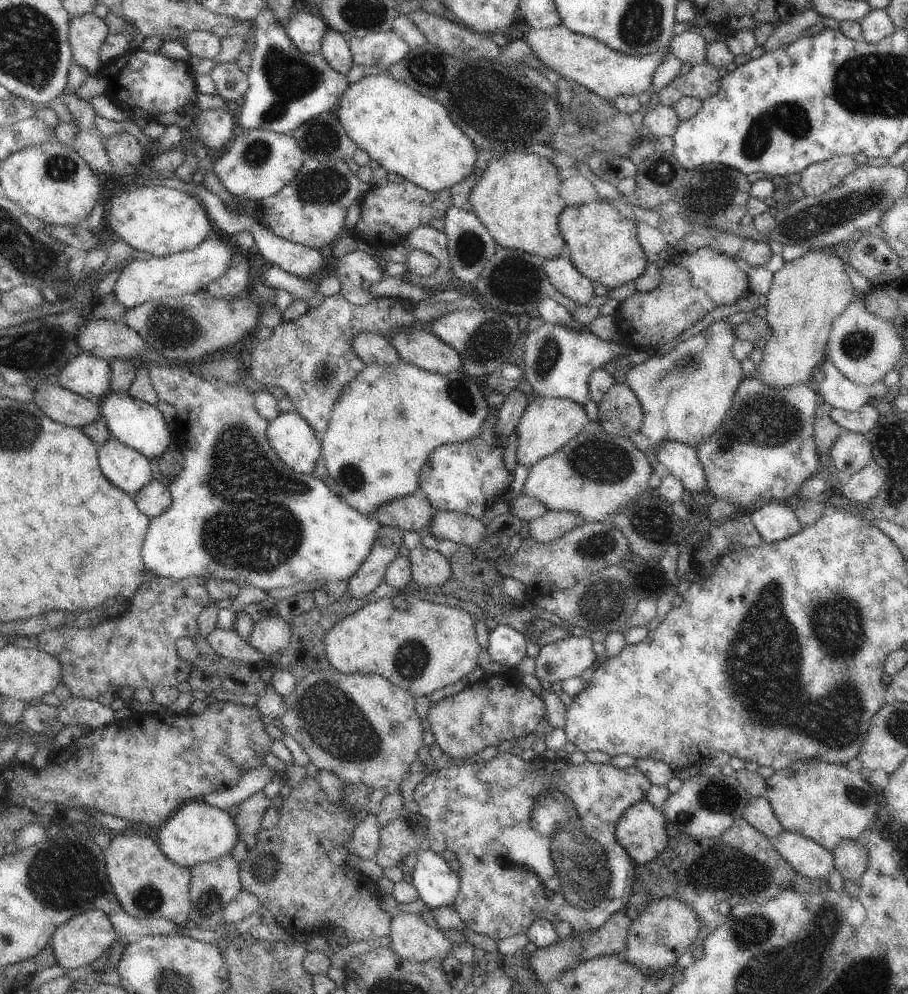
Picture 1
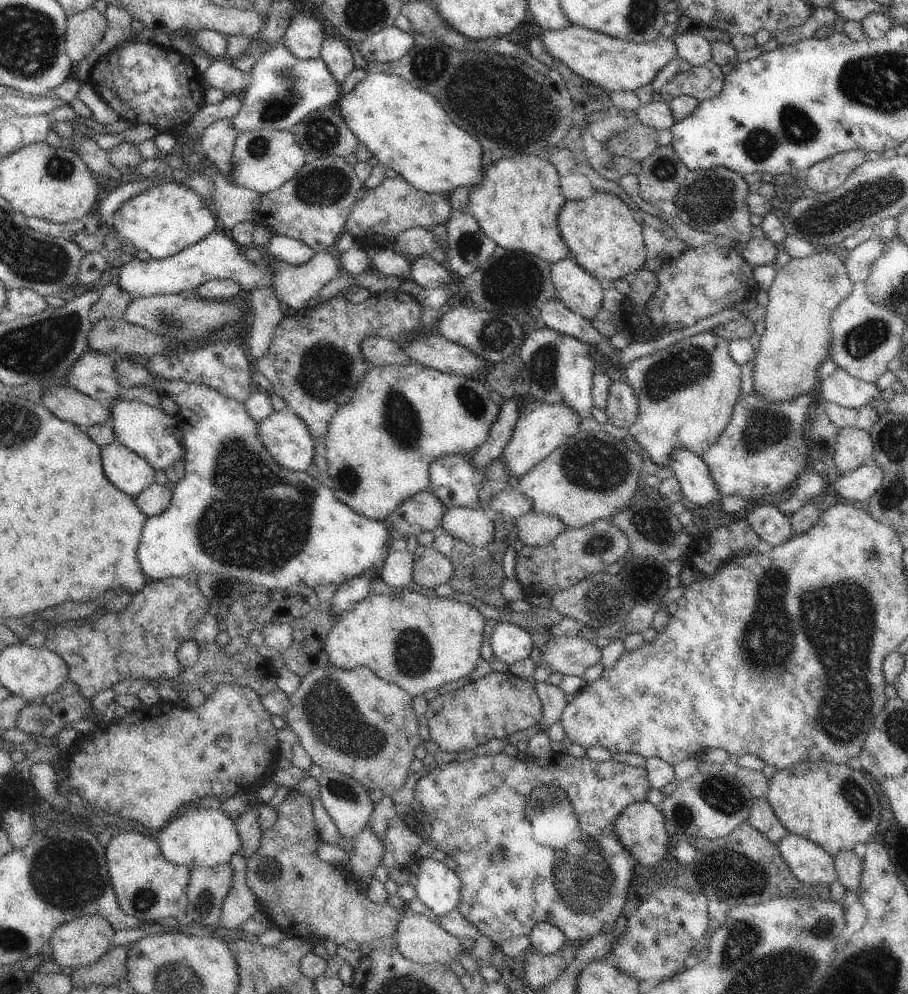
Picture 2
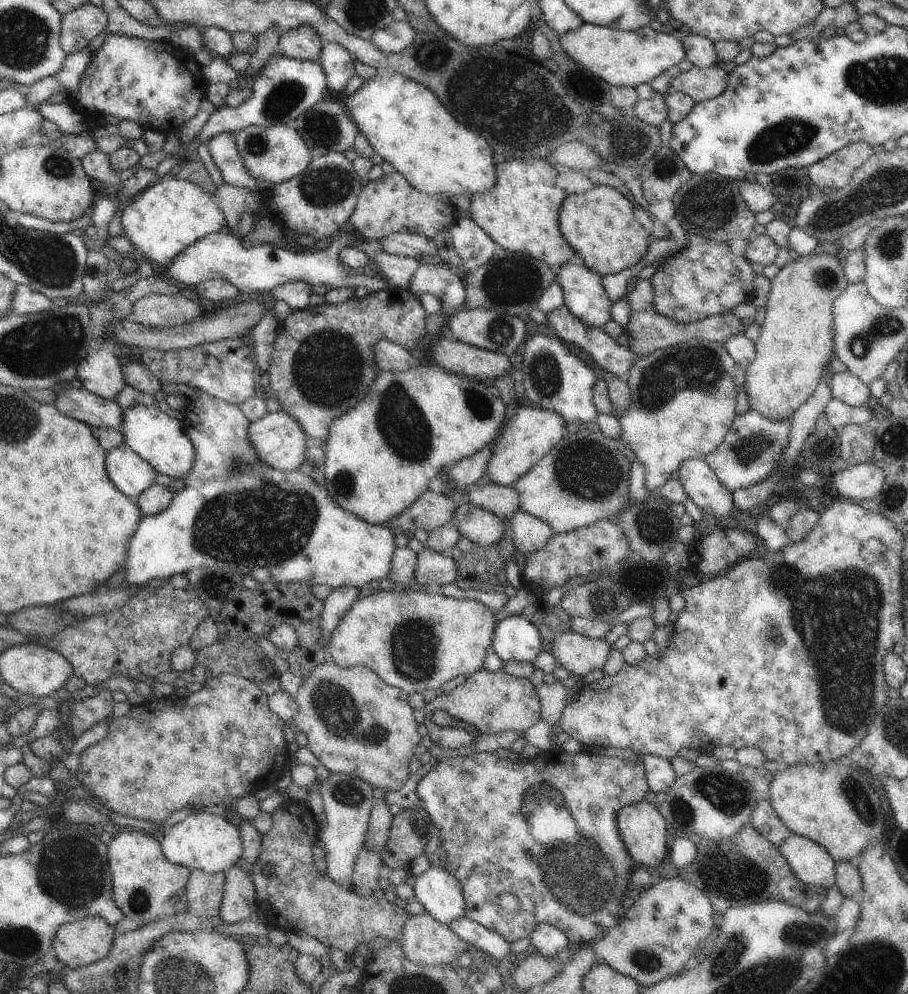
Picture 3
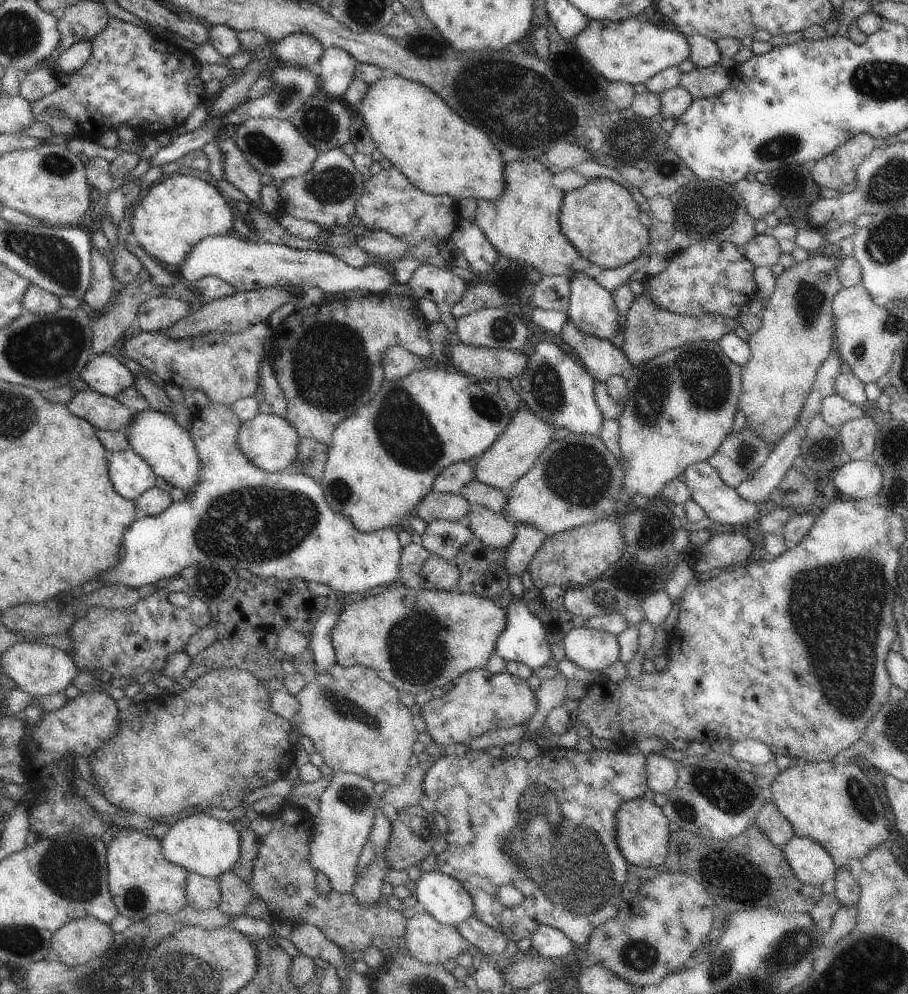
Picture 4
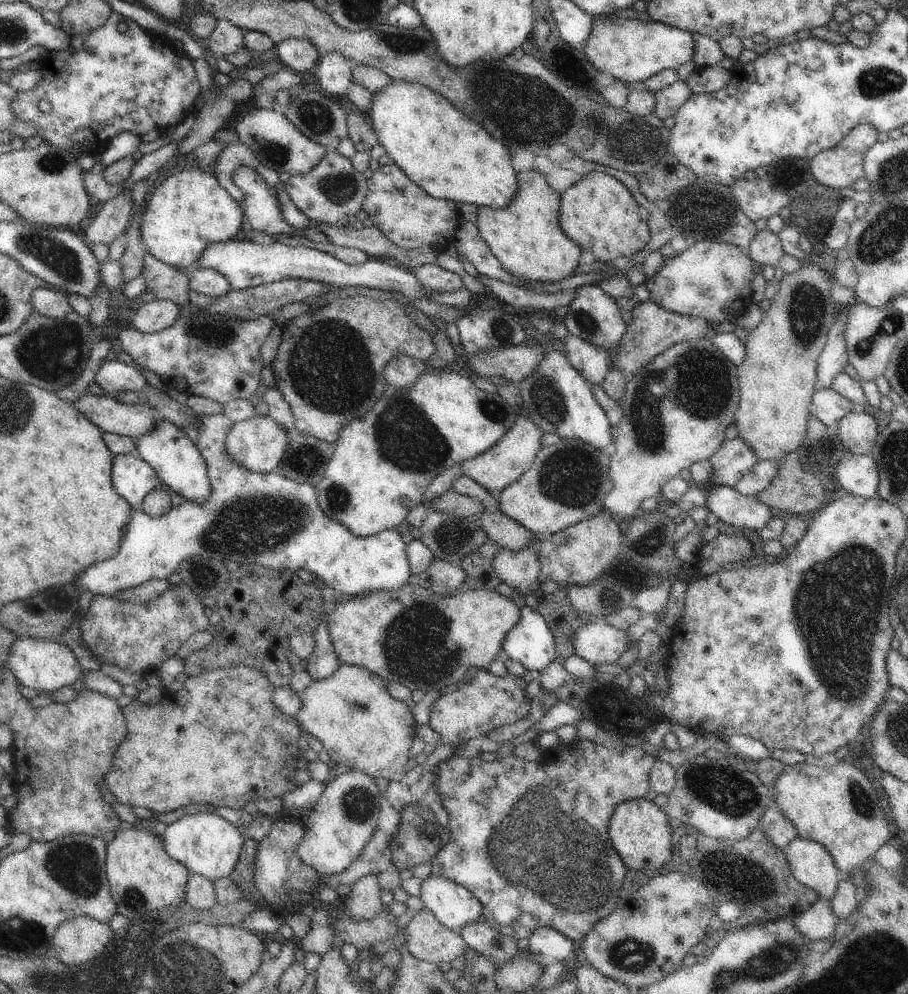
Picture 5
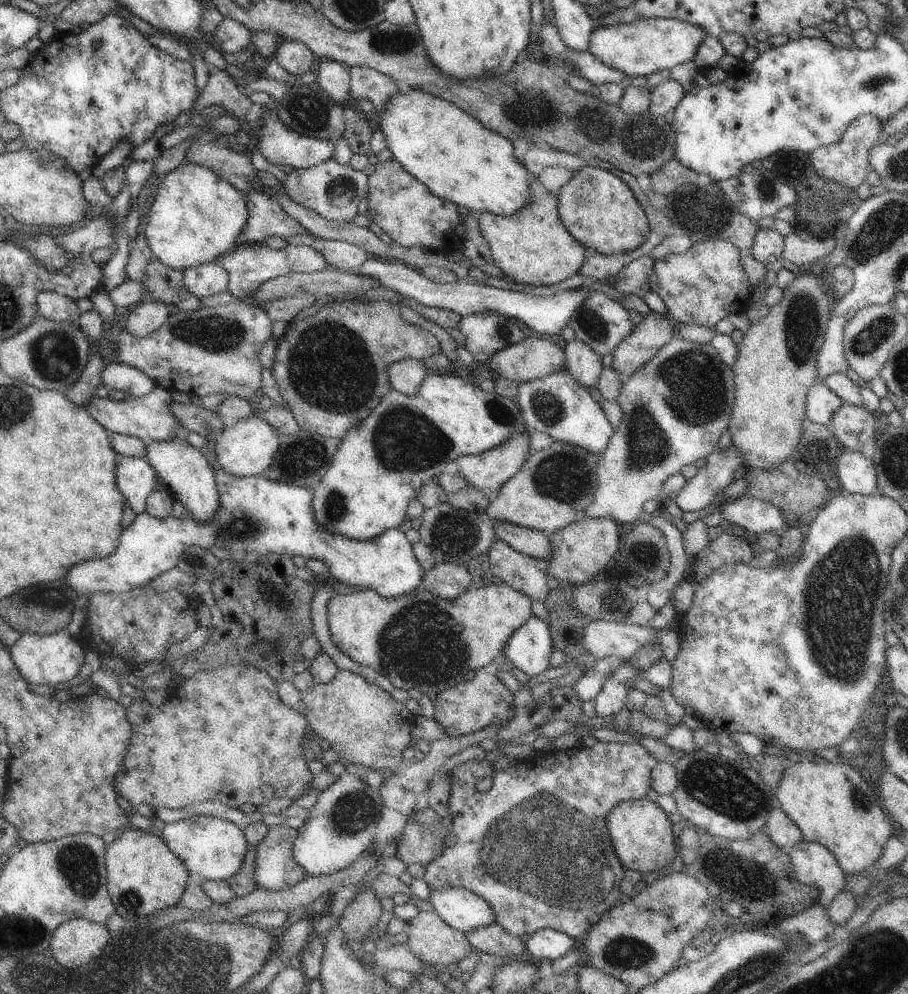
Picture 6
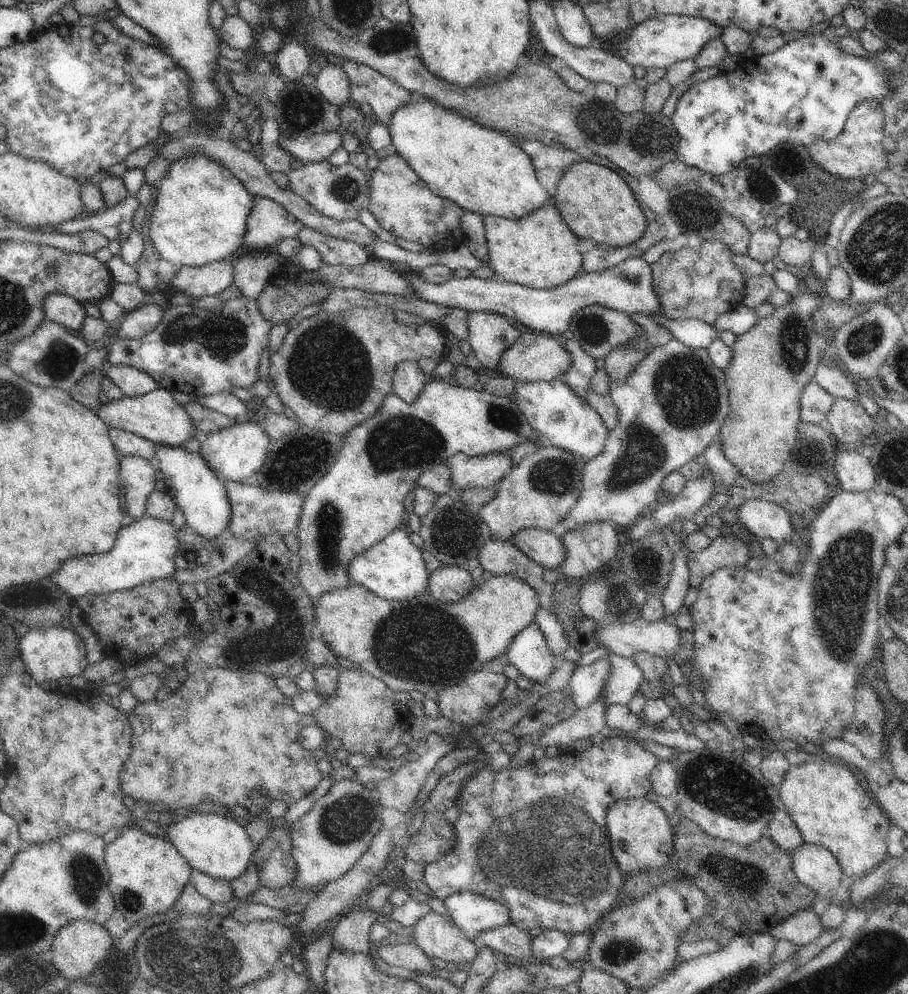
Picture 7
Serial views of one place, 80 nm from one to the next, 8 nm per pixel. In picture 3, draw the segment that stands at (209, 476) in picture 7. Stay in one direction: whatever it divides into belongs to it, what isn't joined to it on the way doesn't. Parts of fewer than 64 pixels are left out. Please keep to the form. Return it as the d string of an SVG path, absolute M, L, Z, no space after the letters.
M136 405L123 410L123 420L119 428L123 434L123 442L136 454L139 454L158 473L174 478L185 479L192 468L195 448L184 432L182 419L170 417L158 406Z

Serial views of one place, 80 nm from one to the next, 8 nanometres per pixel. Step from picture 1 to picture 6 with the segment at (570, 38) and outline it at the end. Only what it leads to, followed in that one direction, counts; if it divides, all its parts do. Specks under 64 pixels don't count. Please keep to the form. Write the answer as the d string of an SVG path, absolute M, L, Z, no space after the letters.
M642 19L633 23L618 23L598 27L591 34L588 52L614 70L632 78L649 74L692 61L706 30L698 25L670 19Z

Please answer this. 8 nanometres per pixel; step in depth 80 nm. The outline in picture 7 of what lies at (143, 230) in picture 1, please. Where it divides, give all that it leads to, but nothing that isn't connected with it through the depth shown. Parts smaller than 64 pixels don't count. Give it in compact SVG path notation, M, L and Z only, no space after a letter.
M190 156L174 161L157 185L158 195L152 210L149 237L162 259L178 267L199 267L236 256L244 249L243 238L254 198L229 171L206 157Z

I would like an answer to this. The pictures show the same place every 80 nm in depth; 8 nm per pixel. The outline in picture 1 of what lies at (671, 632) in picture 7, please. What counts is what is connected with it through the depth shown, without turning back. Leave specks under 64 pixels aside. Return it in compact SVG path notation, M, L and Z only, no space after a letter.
M576 633L542 647L535 659L534 675L537 679L561 683L568 678L580 677L584 670L591 669L597 656L593 641L585 634Z

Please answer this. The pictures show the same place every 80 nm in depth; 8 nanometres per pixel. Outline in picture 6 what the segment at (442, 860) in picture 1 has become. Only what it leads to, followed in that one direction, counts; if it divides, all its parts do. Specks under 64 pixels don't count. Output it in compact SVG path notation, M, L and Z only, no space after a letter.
M464 887L431 889L428 900L448 926L463 933L495 922L491 906Z

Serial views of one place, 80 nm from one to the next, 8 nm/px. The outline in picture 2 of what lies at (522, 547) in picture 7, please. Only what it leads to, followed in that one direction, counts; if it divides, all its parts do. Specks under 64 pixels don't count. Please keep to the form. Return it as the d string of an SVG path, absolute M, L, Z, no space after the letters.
M480 507L448 508L440 527L456 540L464 541L471 547L483 547L496 534L491 514Z

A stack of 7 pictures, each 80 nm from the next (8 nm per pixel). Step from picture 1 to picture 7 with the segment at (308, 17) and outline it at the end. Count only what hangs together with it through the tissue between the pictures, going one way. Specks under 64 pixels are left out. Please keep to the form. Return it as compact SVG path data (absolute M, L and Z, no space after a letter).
M299 41L283 43L280 50L273 54L274 70L290 81L298 81L305 76L310 66L310 57Z

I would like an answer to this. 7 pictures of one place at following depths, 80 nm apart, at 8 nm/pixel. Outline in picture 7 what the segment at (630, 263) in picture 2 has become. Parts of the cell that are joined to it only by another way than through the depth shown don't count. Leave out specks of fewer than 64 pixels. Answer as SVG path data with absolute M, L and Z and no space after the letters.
M587 161L574 163L560 179L552 202L560 211L568 228L577 237L590 239L595 245L621 249L638 242L647 231L647 216L632 189L616 172L596 163Z

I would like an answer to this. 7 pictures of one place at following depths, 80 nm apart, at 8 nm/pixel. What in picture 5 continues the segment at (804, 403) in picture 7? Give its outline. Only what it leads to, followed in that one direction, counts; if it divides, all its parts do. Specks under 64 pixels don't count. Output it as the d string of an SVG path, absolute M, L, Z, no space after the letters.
M834 389L816 391L812 397L810 413L814 413L826 426L837 425L847 414L858 408Z

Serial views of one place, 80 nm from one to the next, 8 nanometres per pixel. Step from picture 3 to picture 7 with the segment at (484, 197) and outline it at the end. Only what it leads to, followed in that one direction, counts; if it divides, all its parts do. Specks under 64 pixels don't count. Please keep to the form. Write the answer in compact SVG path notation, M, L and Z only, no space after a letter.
M549 198L548 203L519 219L505 219L496 215L483 215L485 237L489 248L488 266L495 274L509 283L518 283L533 289L553 289L566 284L581 272L584 254L578 250L578 237L563 221L560 211Z

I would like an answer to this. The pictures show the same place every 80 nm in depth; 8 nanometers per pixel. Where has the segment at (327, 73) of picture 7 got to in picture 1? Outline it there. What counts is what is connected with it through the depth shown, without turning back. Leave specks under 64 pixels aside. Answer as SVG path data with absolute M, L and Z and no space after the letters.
M330 28L321 40L321 53L324 60L330 64L332 70L340 74L347 74L354 66L348 40L345 35Z

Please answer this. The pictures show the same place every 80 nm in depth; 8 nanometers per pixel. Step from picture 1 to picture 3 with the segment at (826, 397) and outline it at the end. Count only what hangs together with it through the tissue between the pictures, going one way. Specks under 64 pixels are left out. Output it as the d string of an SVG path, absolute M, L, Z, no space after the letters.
M848 369L845 372L830 374L829 385L834 399L853 407L866 406L871 395L870 387Z

